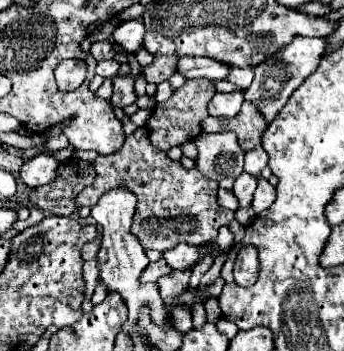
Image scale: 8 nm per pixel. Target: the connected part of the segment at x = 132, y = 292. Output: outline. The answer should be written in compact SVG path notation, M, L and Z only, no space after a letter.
M111 189L111 193L105 193L97 205L91 209L91 217L103 227L103 241L101 241L101 249L97 253L99 259L99 267L101 267L101 281L109 287L109 291L115 291L123 297L123 301L129 307L129 319L123 325L125 333L131 333L137 329L135 325L135 317L139 317L139 309L141 307L151 307L151 315L153 321L157 325L165 325L165 309L163 309L163 301L159 297L159 287L157 283L141 283L139 275L143 273L143 269L147 267L149 259L145 255L145 249L139 245L137 237L131 237L131 221L133 221L133 213L135 213L135 195L127 189Z

